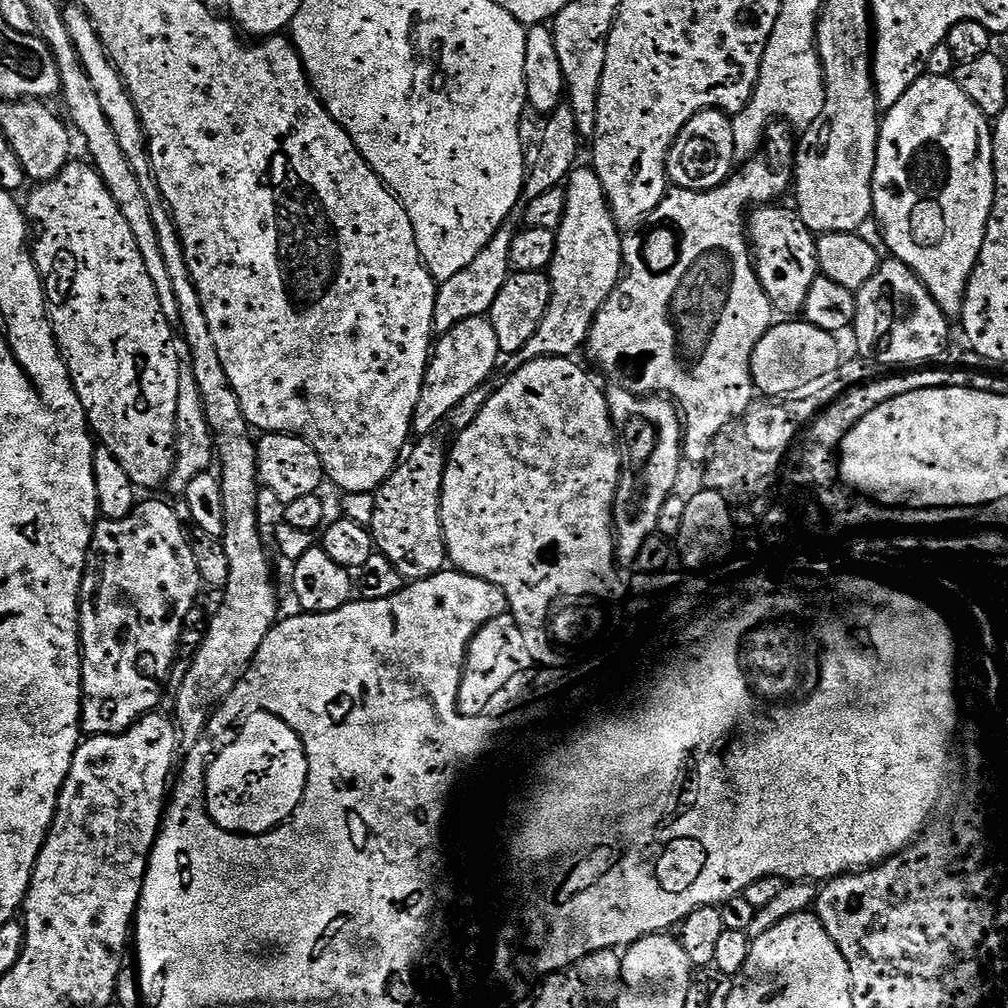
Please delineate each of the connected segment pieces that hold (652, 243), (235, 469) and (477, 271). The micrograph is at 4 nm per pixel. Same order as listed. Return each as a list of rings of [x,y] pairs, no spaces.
[[[773,122],[769,124],[766,139],[763,141],[764,156],[759,154],[743,161],[738,170],[733,171],[728,181],[719,184],[709,192],[695,192],[692,188],[676,188],[665,195],[664,201],[644,217],[639,224],[631,229],[632,232],[623,237],[624,241],[624,268],[622,279],[616,285],[616,289],[610,294],[610,298],[602,306],[602,310],[596,315],[596,321],[588,332],[587,351],[592,351],[594,359],[600,363],[600,368],[608,376],[613,376],[613,381],[619,382],[623,387],[629,388],[637,394],[667,394],[678,405],[682,413],[682,456],[685,461],[693,460],[694,463],[703,465],[707,461],[712,443],[717,436],[721,435],[735,421],[736,417],[742,416],[754,399],[754,385],[752,383],[752,351],[754,346],[766,334],[774,323],[774,309],[770,298],[764,293],[764,287],[754,263],[754,252],[750,247],[750,236],[746,231],[746,213],[753,206],[768,206],[776,200],[784,191],[791,189],[794,184],[794,151],[792,152],[793,125],[788,122]]]
[[[72,2],[69,8],[63,9],[63,13],[70,42],[74,42],[74,50],[78,54],[80,65],[86,70],[86,78],[90,78],[90,83],[94,85],[94,94],[98,94],[102,114],[106,114],[110,130],[114,130],[114,138],[118,138],[118,146],[122,146],[122,154],[126,154],[126,162],[130,162],[130,170],[134,170],[134,178],[138,178],[138,186],[142,186],[142,194],[146,194],[146,206],[150,206],[150,218],[154,218],[158,246],[162,246],[162,258],[166,258],[166,271],[169,272],[170,282],[174,285],[174,298],[178,298],[178,328],[179,331],[184,331],[184,344],[188,347],[189,356],[187,359],[200,387],[206,422],[212,432],[215,455],[218,457],[218,468],[220,464],[218,477],[225,510],[222,543],[226,557],[229,558],[229,580],[222,589],[224,601],[221,602],[216,617],[209,622],[208,633],[205,634],[204,641],[201,642],[200,649],[197,650],[196,657],[193,658],[192,665],[189,666],[188,673],[176,692],[176,712],[174,711],[174,720],[183,739],[185,736],[188,742],[195,742],[200,739],[210,719],[208,708],[214,707],[215,704],[217,707],[234,690],[234,686],[242,679],[248,665],[256,657],[266,634],[278,620],[272,568],[268,565],[268,552],[264,549],[264,540],[260,537],[260,520],[256,517],[261,492],[256,474],[256,440],[251,436],[253,433],[250,431],[248,420],[242,414],[238,394],[234,394],[230,378],[226,378],[226,370],[222,370],[222,358],[218,358],[218,349],[214,346],[214,337],[210,334],[210,325],[206,322],[200,295],[186,266],[184,247],[172,211],[160,193],[152,169],[152,159],[148,153],[148,135],[144,133],[132,95],[128,93],[128,87],[124,85],[120,71],[109,58],[94,22],[85,14],[79,3]]]
[[[514,214],[509,216],[503,226],[495,232],[494,238],[479,252],[478,257],[466,266],[465,270],[460,270],[452,278],[439,283],[434,312],[434,330],[437,335],[444,335],[466,318],[485,315],[491,311],[494,299],[512,275],[510,250],[519,226],[519,217]]]

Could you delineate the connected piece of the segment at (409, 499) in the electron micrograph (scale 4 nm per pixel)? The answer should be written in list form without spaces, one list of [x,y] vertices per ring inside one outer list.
[[[433,434],[419,437],[415,441],[416,445],[414,445],[415,443],[411,445],[412,453],[410,453],[410,448],[407,455],[393,468],[392,475],[374,493],[376,505],[373,508],[370,531],[375,551],[379,555],[390,558],[390,562],[394,562],[398,574],[402,574],[405,581],[408,582],[424,580],[436,572],[445,571],[448,560],[448,548],[444,545],[444,527],[440,517],[440,495],[444,481],[446,444],[444,448],[444,444],[438,436]]]

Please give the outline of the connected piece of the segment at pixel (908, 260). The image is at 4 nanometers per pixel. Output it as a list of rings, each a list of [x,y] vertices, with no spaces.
[[[925,74],[916,80],[914,86],[910,86],[910,90],[906,90],[906,94],[902,94],[899,102],[893,108],[887,109],[880,125],[876,169],[871,181],[872,216],[874,220],[880,223],[880,228],[884,231],[884,244],[892,251],[889,253],[895,259],[901,260],[906,266],[910,266],[912,273],[924,283],[926,290],[930,290],[934,302],[938,302],[938,306],[949,318],[963,317],[968,283],[977,262],[980,260],[980,251],[988,233],[988,219],[992,217],[992,207],[996,204],[996,175],[992,161],[992,130],[993,125],[990,123],[989,117],[984,116],[982,110],[978,110],[978,106],[974,106],[974,102],[970,102],[970,98],[966,98],[966,94],[957,86],[951,75],[931,76],[931,74]]]

